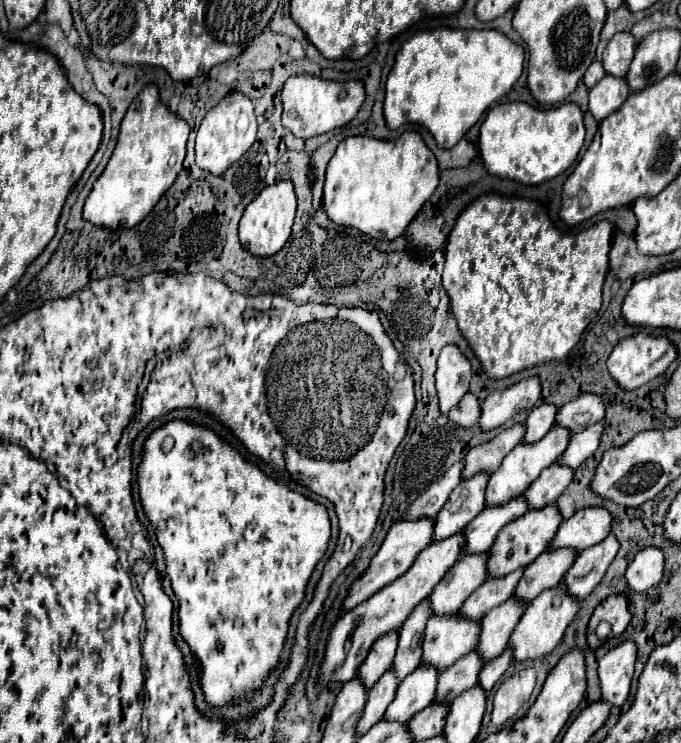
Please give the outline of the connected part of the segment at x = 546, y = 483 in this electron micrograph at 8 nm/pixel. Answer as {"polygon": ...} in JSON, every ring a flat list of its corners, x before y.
{"polygon":[[551,464,541,472,541,476,527,488,525,500,529,508,545,508,553,504,559,494,573,482,573,470,561,464]]}

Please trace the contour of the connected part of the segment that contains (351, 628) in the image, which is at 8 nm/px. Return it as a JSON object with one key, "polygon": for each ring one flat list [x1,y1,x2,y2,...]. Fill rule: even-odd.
{"polygon":[[455,534,455,536,439,540,439,542,431,542,427,546,427,550,423,550,423,554,419,554,419,558,415,558,415,564,411,564,411,568,403,576,399,576,399,580,393,580,391,584,387,584,387,588,381,588,375,596,371,596,369,600,365,600,357,608,343,614,335,622,335,626,327,638,325,658,321,662,319,686,327,686,333,680,355,678,357,668,365,660,373,642,377,638,381,638,383,634,387,634,391,630,399,630,403,626,409,612,421,600,425,600,429,596,431,588,435,588,435,584,441,580,441,576,459,560,461,548,463,548,463,536,461,534]]}

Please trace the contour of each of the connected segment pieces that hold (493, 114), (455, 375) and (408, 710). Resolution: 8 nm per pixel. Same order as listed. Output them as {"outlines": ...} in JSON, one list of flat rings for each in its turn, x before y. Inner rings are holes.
{"outlines":[[[503,102,489,110,481,124,479,154,491,176,511,178,523,184,541,184,565,172,583,146,585,126,577,104,539,110,525,102]],[[453,344,443,348,435,372,435,388,439,396,441,414,447,416,447,412,467,394,471,376,471,364,463,356,463,352]],[[421,664,405,680,401,680,395,700,387,708,383,720,407,724,407,720,411,720,411,716,415,716,417,712,427,708,435,698,437,676,439,676,439,672,435,668]]]}

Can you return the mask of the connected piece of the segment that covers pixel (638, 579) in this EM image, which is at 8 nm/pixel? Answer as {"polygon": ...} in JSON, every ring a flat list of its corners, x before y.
{"polygon":[[643,548,625,570,627,586,635,592,645,592,663,578,665,558,659,548]]}

